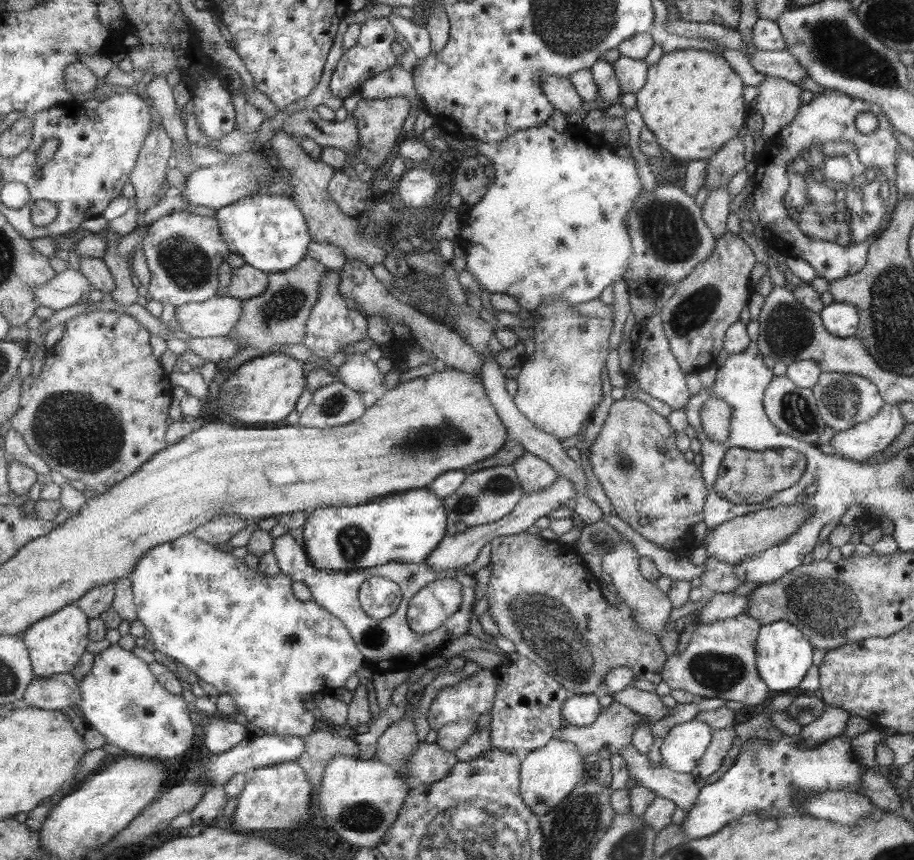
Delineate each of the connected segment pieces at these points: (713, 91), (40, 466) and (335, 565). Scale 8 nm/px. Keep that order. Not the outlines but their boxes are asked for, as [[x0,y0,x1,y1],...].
[[635,49,745,160],[5,428,51,475],[303,488,448,571]]

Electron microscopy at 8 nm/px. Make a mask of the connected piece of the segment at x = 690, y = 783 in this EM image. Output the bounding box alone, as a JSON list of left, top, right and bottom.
[618,744,700,812]

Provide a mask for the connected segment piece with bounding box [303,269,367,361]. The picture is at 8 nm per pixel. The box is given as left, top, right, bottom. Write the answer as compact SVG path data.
M329 269L329 274L323 280L322 295L319 296L319 302L307 322L307 337L303 344L316 358L326 361L336 352L342 352L345 346L367 338L366 334L366 318L347 310L345 302L339 295L339 272Z

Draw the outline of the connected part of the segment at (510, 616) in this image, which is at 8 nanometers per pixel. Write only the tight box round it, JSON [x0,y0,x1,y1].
[484,531,666,696]

